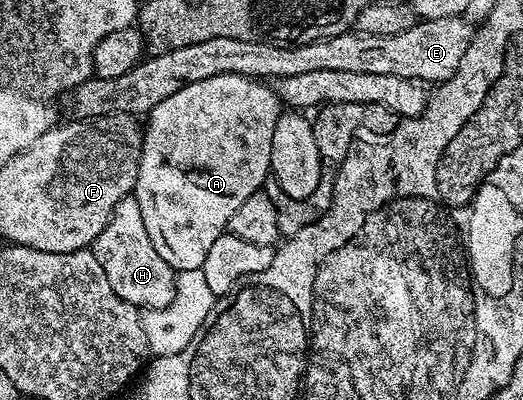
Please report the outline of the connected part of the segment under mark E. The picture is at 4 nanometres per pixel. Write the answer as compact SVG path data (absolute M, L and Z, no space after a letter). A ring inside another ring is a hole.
M464 16L451 18L435 18L434 20L421 20L409 30L401 34L362 34L358 30L350 30L332 36L326 40L316 40L310 44L286 46L284 44L264 44L263 42L239 42L239 38L209 38L207 42L195 42L191 46L179 46L179 50L164 52L162 56L150 55L142 59L141 63L134 66L127 74L120 78L91 78L87 82L74 88L71 93L73 108L81 118L96 118L98 116L131 116L144 117L163 98L171 98L179 90L191 86L195 82L203 82L207 78L215 78L223 74L235 74L250 78L269 78L265 76L290 76L291 74L307 74L307 70L347 70L353 74L387 74L398 76L400 80L415 80L418 82L444 82L449 80L459 70L459 62L467 54L467 46L471 46L475 28Z

